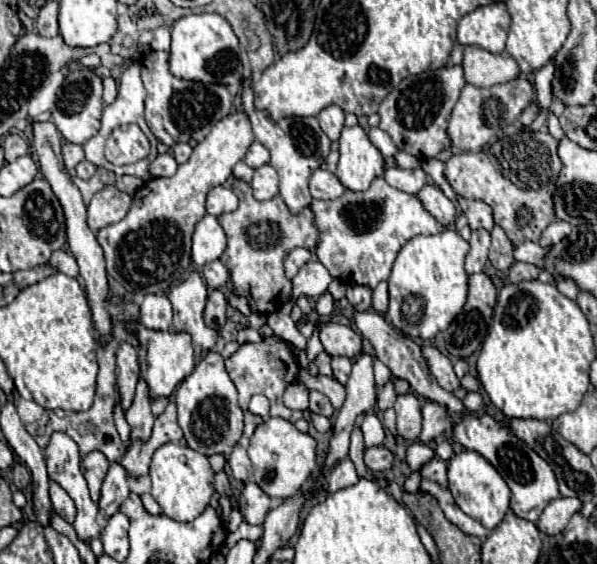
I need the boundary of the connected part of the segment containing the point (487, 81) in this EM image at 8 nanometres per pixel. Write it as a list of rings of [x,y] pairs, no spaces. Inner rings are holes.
[[[466,46],[462,68],[466,82],[480,88],[508,82],[520,74],[520,68],[510,54],[492,54],[478,46]]]

